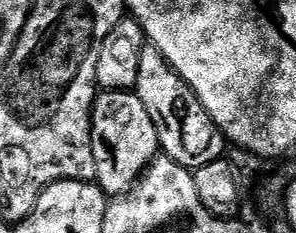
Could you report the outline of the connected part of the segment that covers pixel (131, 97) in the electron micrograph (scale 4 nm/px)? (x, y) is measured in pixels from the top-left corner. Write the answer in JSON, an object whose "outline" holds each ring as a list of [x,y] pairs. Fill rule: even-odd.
{"outline":[[[110,90],[101,92],[92,104],[92,150],[96,168],[95,184],[109,198],[129,193],[144,170],[161,152],[158,131],[154,131],[154,119],[150,119],[142,99],[134,91]]]}

